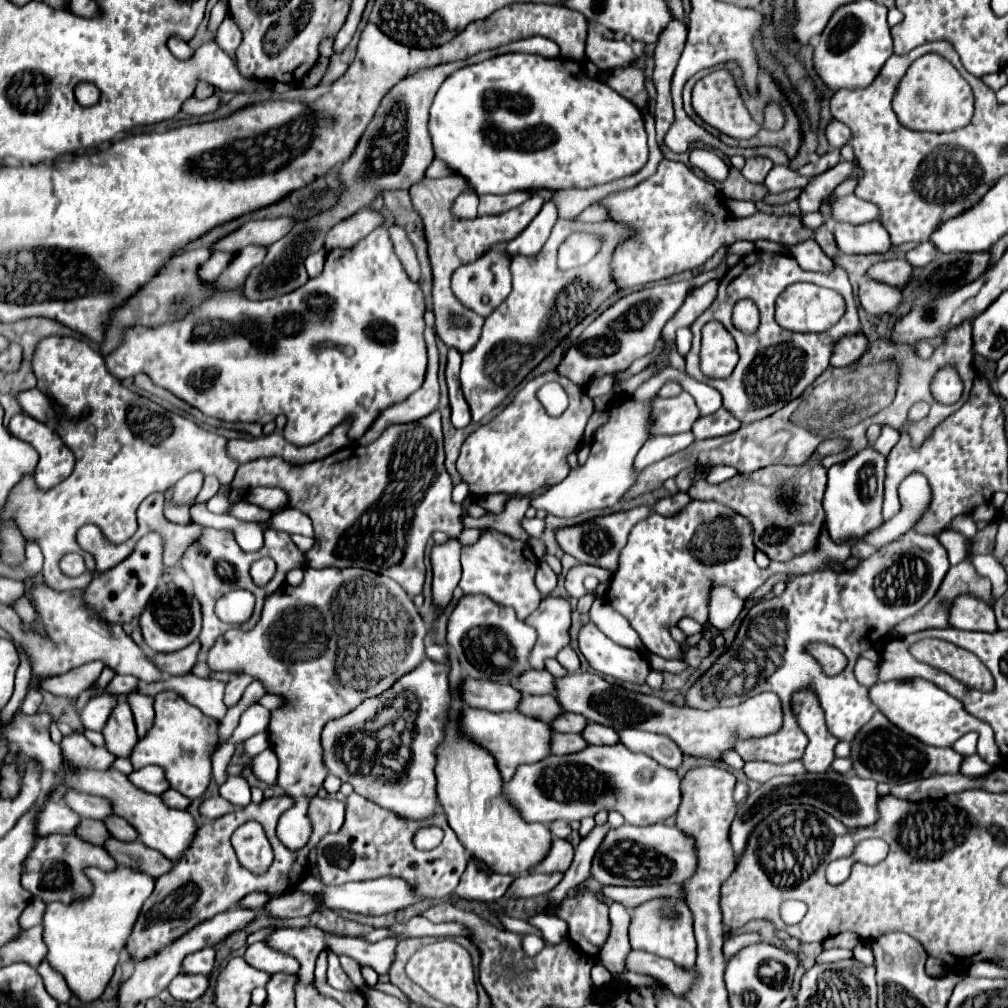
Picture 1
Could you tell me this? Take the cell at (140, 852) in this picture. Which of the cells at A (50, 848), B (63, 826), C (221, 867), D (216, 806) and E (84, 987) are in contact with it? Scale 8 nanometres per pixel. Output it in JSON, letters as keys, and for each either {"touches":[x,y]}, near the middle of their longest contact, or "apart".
{"A":{"touches":[109,854]},"B":"apart","C":{"touches":[167,872]},"D":"apart","E":{"touches":[137,868]}}

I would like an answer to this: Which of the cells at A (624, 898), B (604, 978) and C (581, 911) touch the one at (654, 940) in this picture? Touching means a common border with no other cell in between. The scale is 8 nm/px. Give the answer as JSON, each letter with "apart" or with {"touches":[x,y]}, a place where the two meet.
{"A":{"touches":[655,898]},"B":"apart","C":"apart"}

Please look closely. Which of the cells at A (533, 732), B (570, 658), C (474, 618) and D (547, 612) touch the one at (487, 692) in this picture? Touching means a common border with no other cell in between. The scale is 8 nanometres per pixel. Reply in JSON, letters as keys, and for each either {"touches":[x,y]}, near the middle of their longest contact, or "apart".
{"A":{"touches":[488,709]},"B":"apart","C":{"touches":[488,679]},"D":"apart"}

